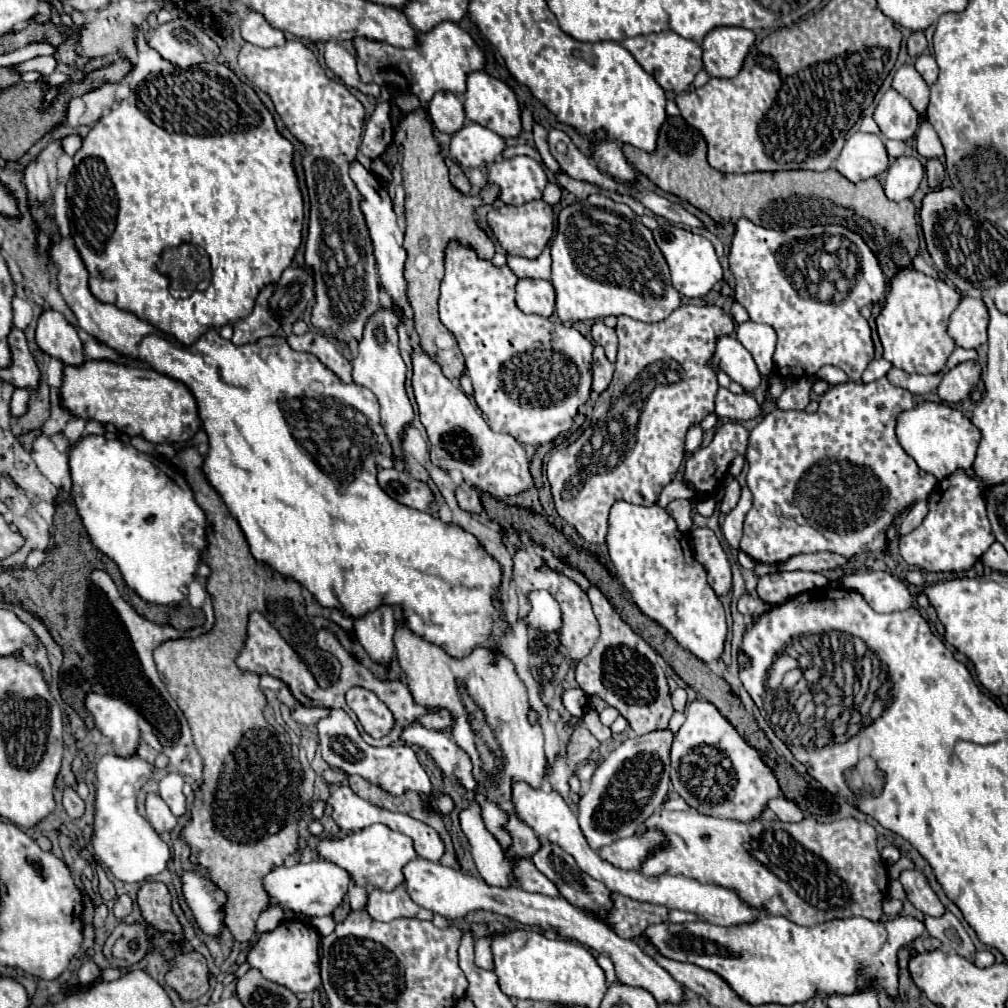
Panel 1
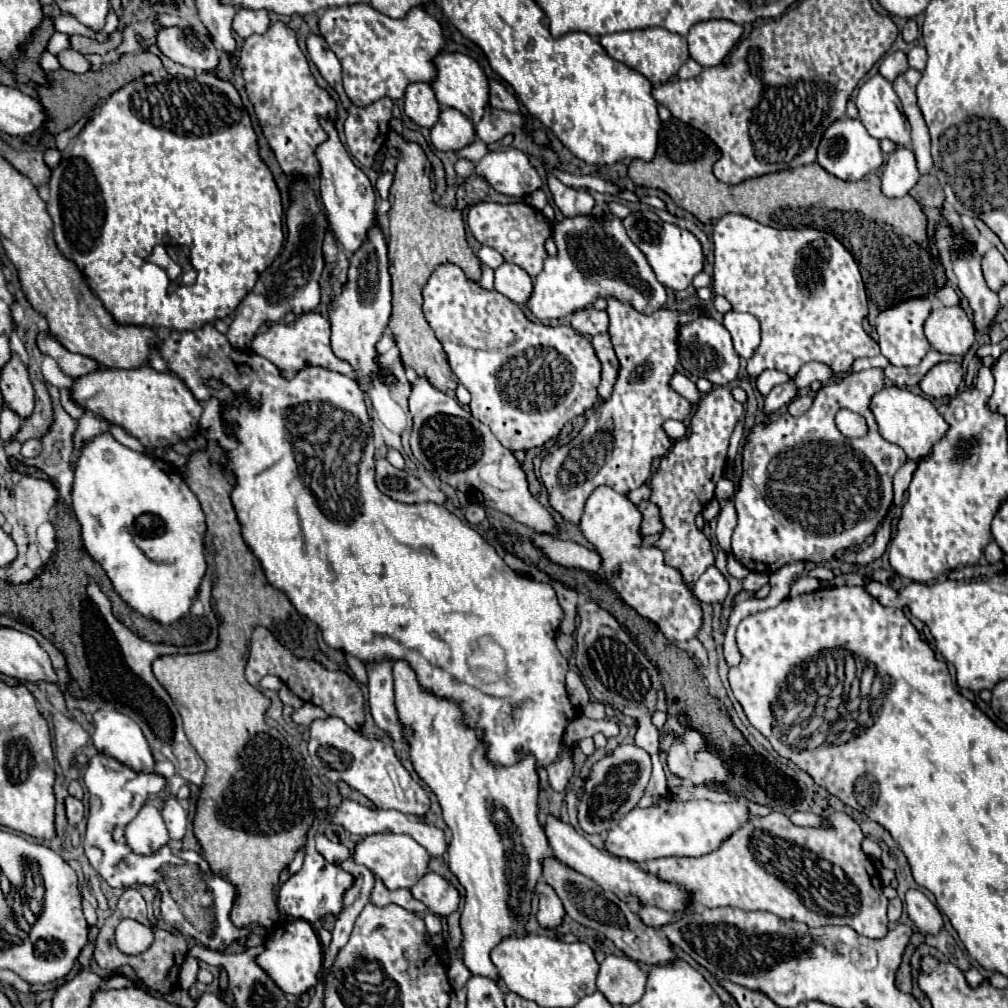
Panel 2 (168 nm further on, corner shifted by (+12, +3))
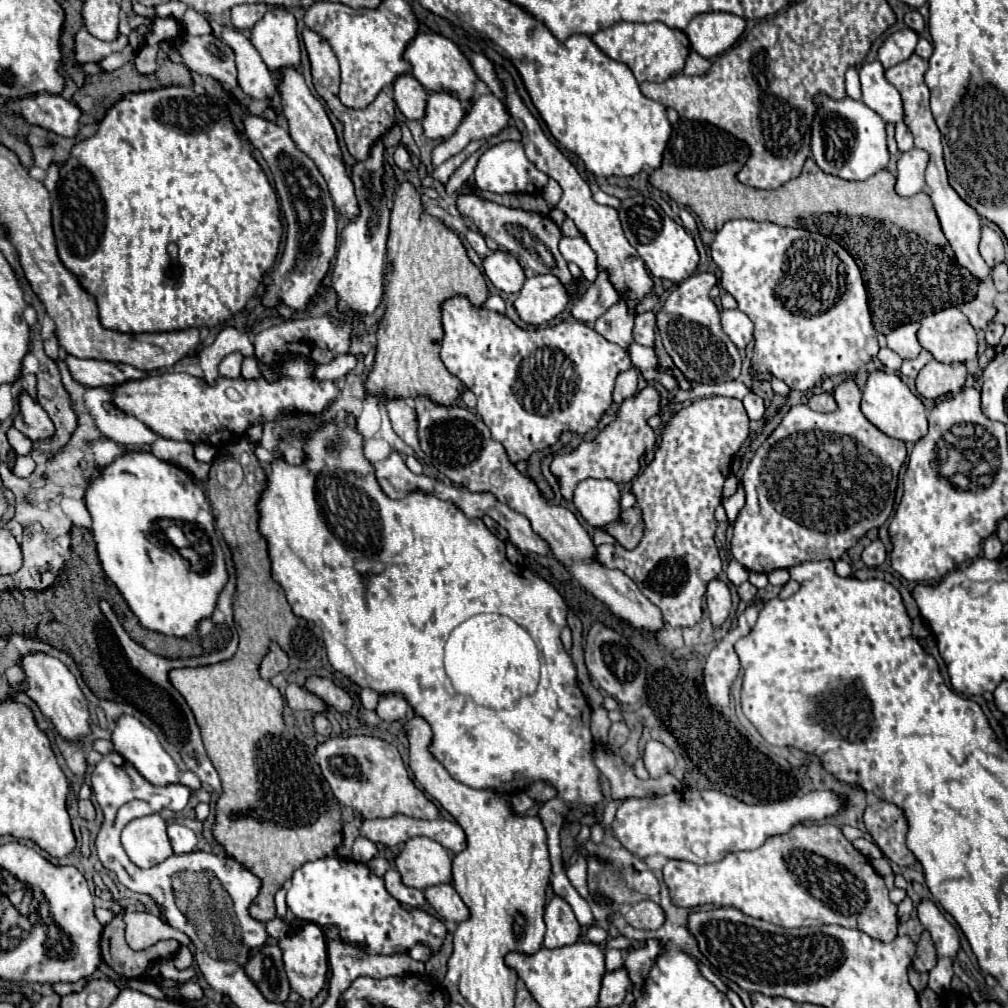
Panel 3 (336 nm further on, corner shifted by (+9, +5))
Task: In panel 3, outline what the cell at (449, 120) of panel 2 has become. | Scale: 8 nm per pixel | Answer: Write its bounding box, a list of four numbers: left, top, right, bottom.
[422,91,464,139]

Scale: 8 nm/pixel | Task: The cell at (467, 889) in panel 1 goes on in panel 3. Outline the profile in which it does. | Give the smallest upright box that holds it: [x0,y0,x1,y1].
[424,885,470,923]

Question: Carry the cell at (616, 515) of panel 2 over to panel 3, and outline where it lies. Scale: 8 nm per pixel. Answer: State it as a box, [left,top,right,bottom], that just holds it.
[574,479,620,527]

